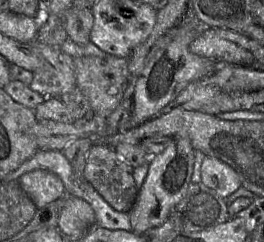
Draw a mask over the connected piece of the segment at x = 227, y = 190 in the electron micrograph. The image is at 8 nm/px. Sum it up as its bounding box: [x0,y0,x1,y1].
[201,156,241,199]

